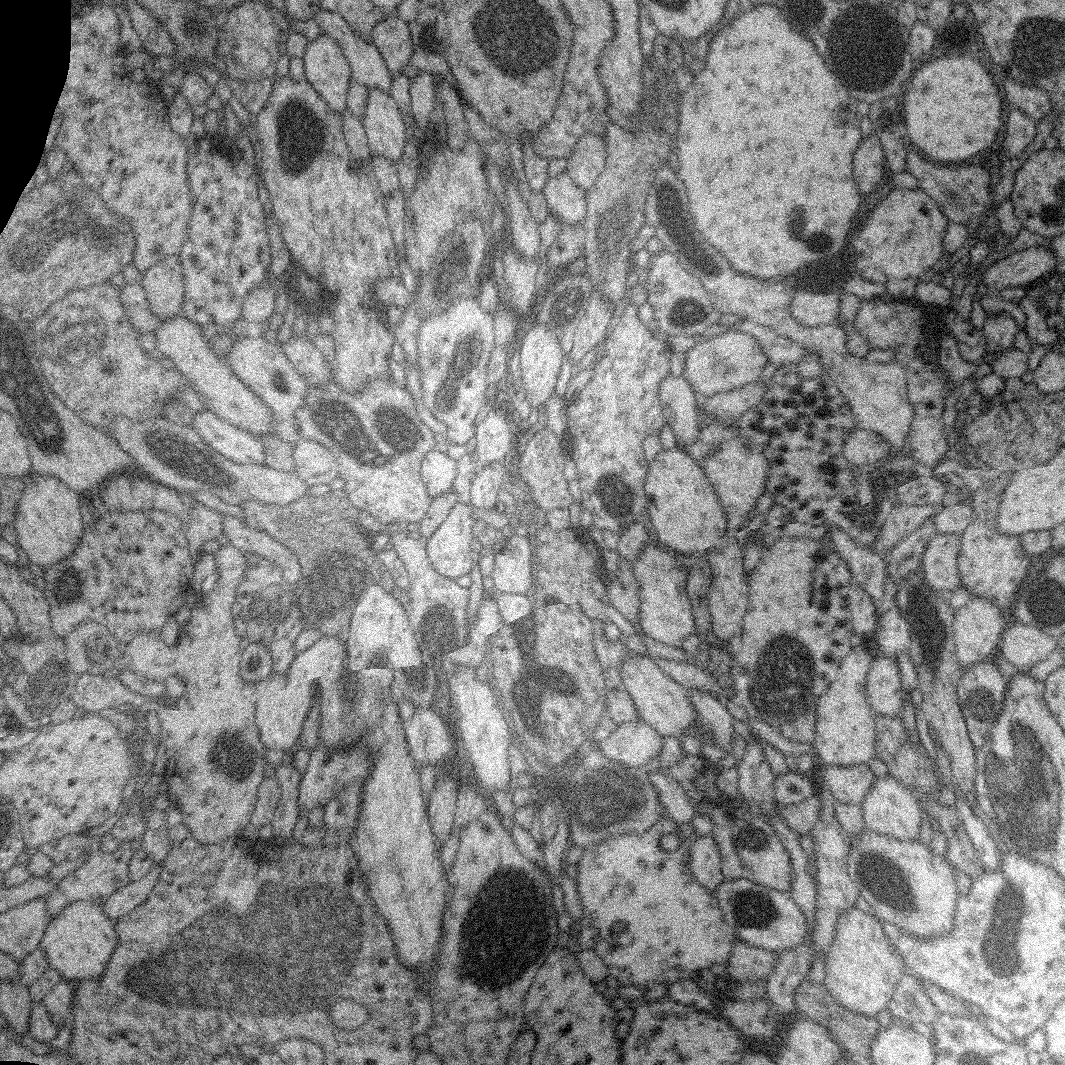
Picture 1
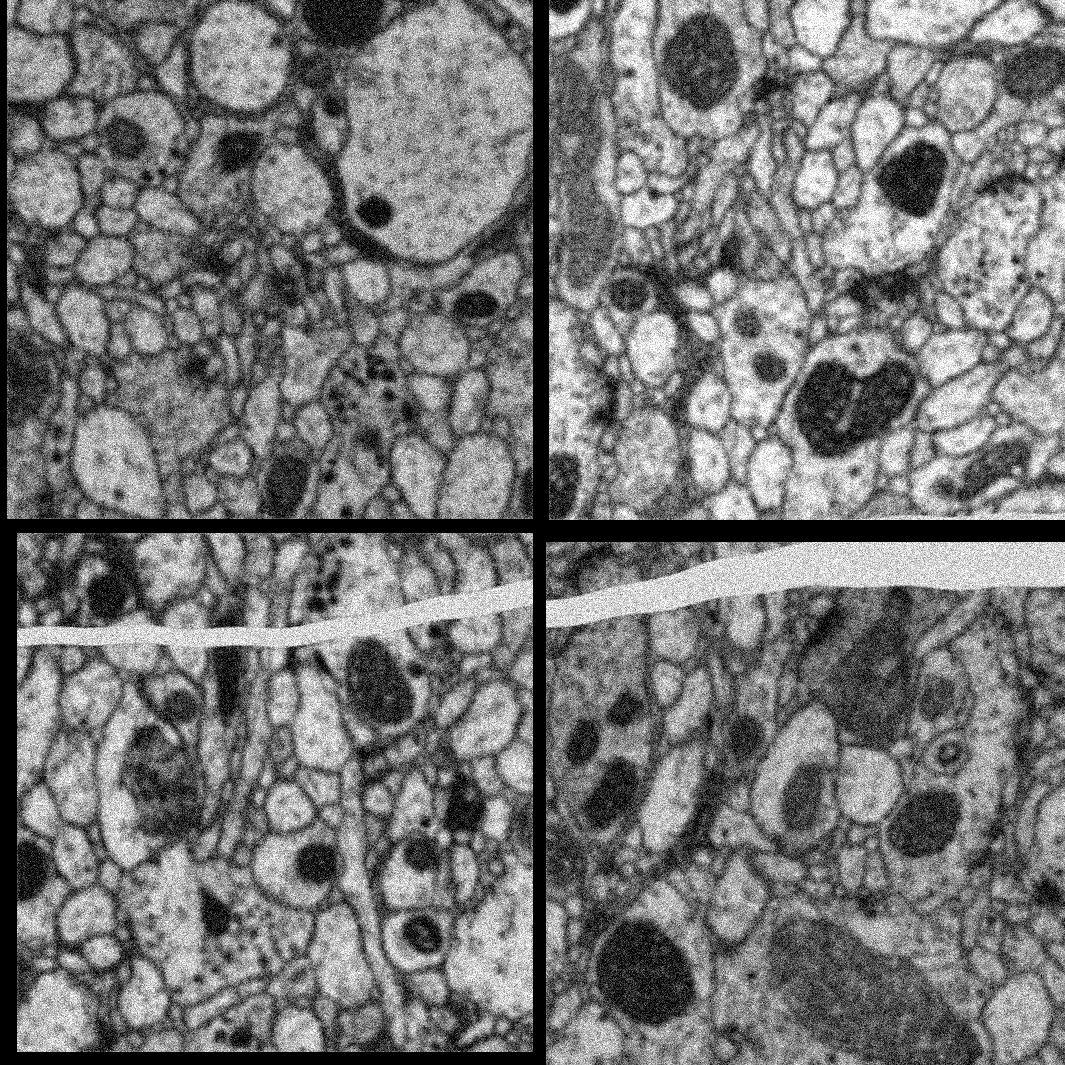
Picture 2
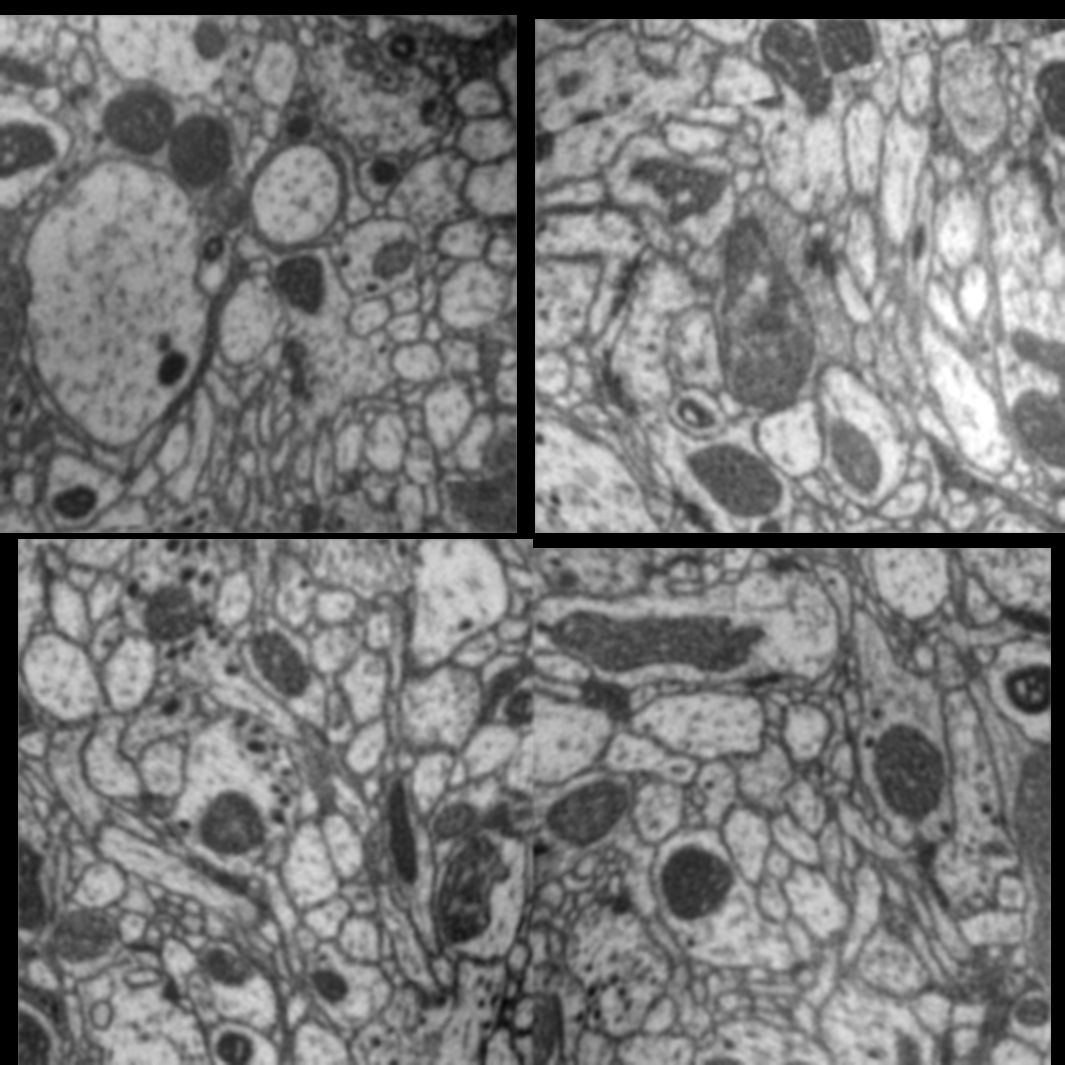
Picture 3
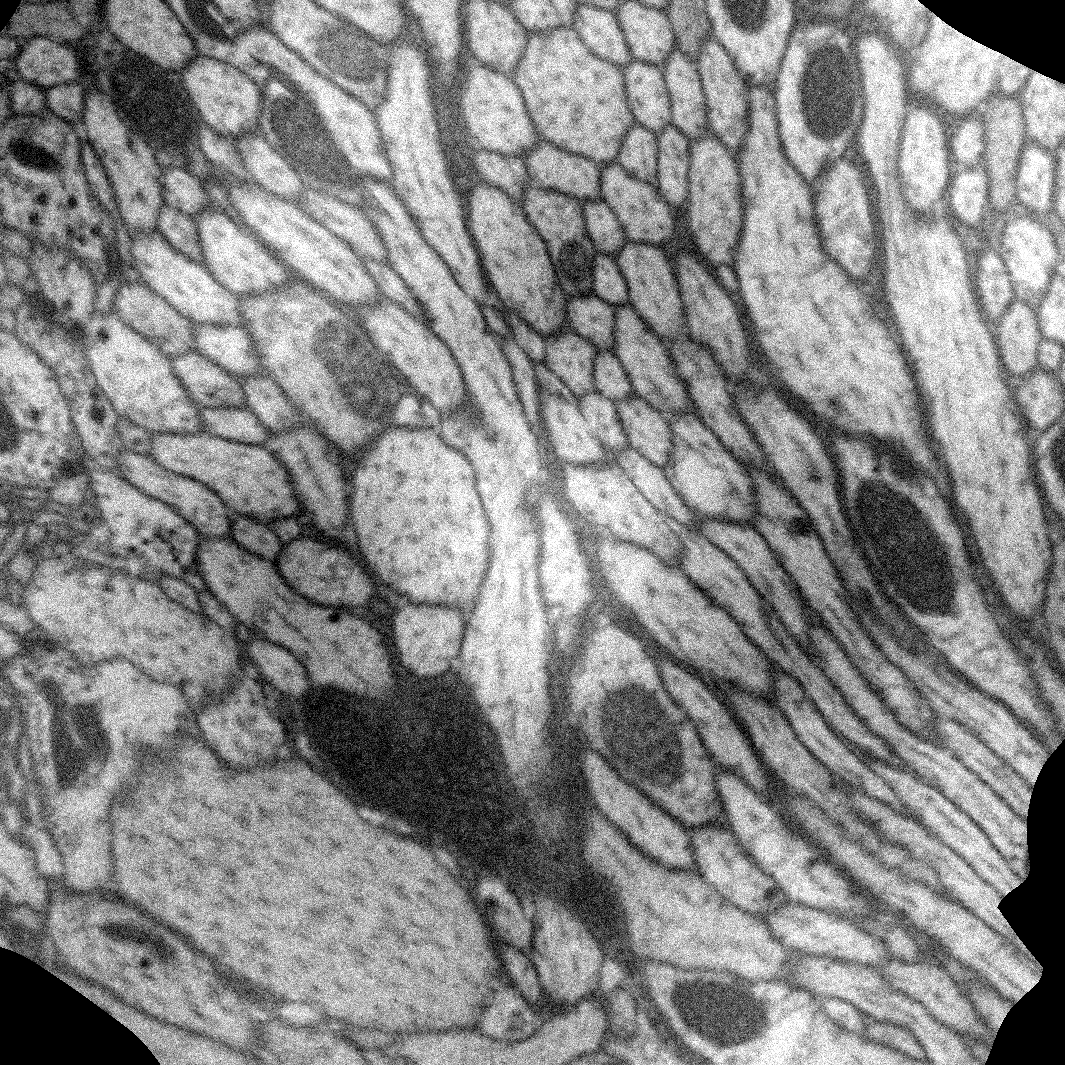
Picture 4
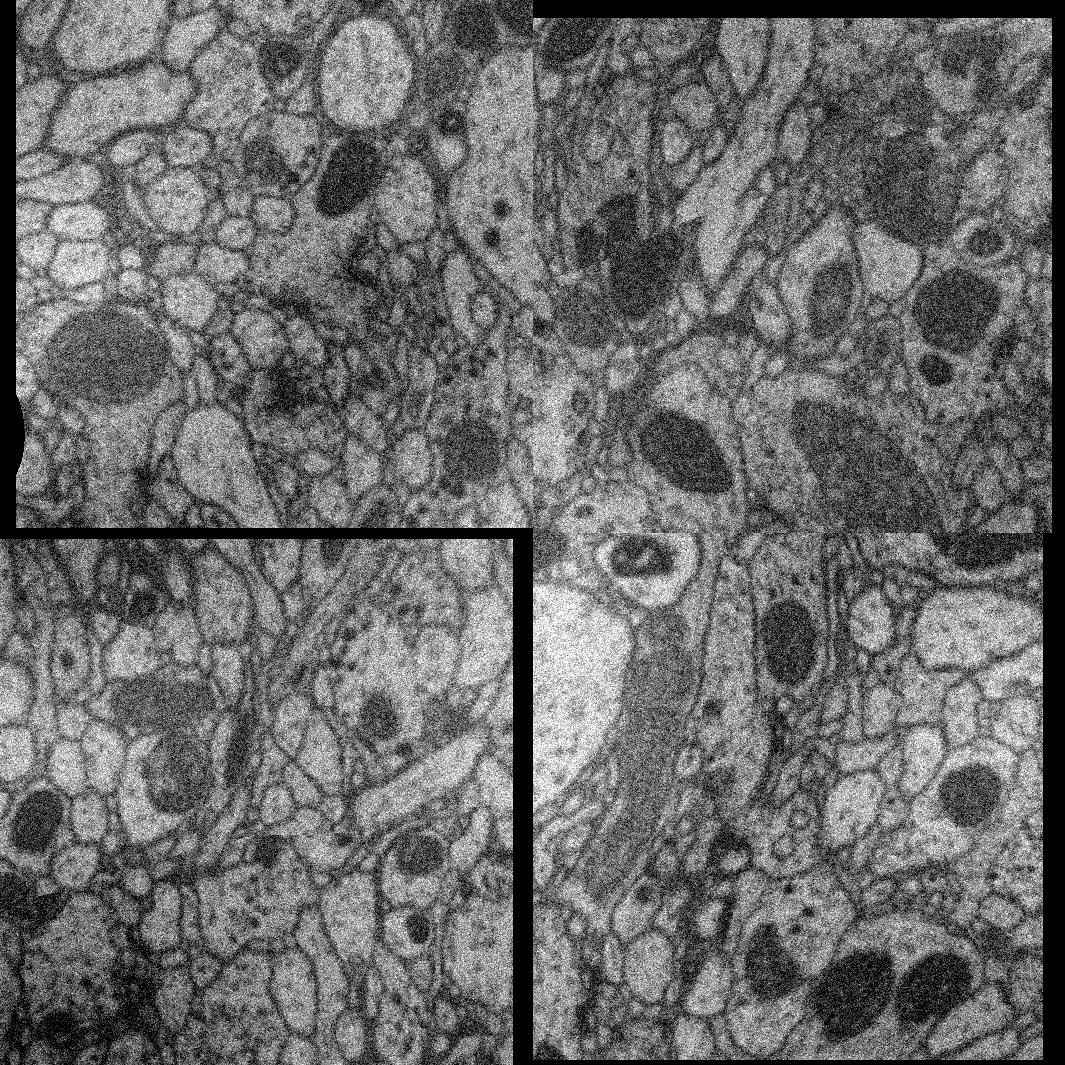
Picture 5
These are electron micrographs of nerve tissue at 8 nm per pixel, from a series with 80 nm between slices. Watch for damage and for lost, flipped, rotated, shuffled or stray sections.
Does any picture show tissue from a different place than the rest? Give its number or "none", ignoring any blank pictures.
4

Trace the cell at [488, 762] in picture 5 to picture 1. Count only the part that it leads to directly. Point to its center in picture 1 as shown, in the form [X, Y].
[629, 746]

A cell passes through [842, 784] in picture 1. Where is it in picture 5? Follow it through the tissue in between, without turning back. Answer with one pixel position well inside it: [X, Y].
[307, 793]

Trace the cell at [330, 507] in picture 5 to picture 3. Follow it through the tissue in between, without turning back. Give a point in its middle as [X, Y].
[329, 651]

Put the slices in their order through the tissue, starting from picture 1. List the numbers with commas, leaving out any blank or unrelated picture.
1, 2, 3, 5

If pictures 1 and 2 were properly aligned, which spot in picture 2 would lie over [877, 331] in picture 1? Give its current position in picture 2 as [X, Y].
[315, 298]

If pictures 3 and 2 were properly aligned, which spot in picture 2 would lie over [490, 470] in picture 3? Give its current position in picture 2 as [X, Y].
[51, 365]

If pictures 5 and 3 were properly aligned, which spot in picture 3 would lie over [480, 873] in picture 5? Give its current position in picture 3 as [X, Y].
[162, 968]

